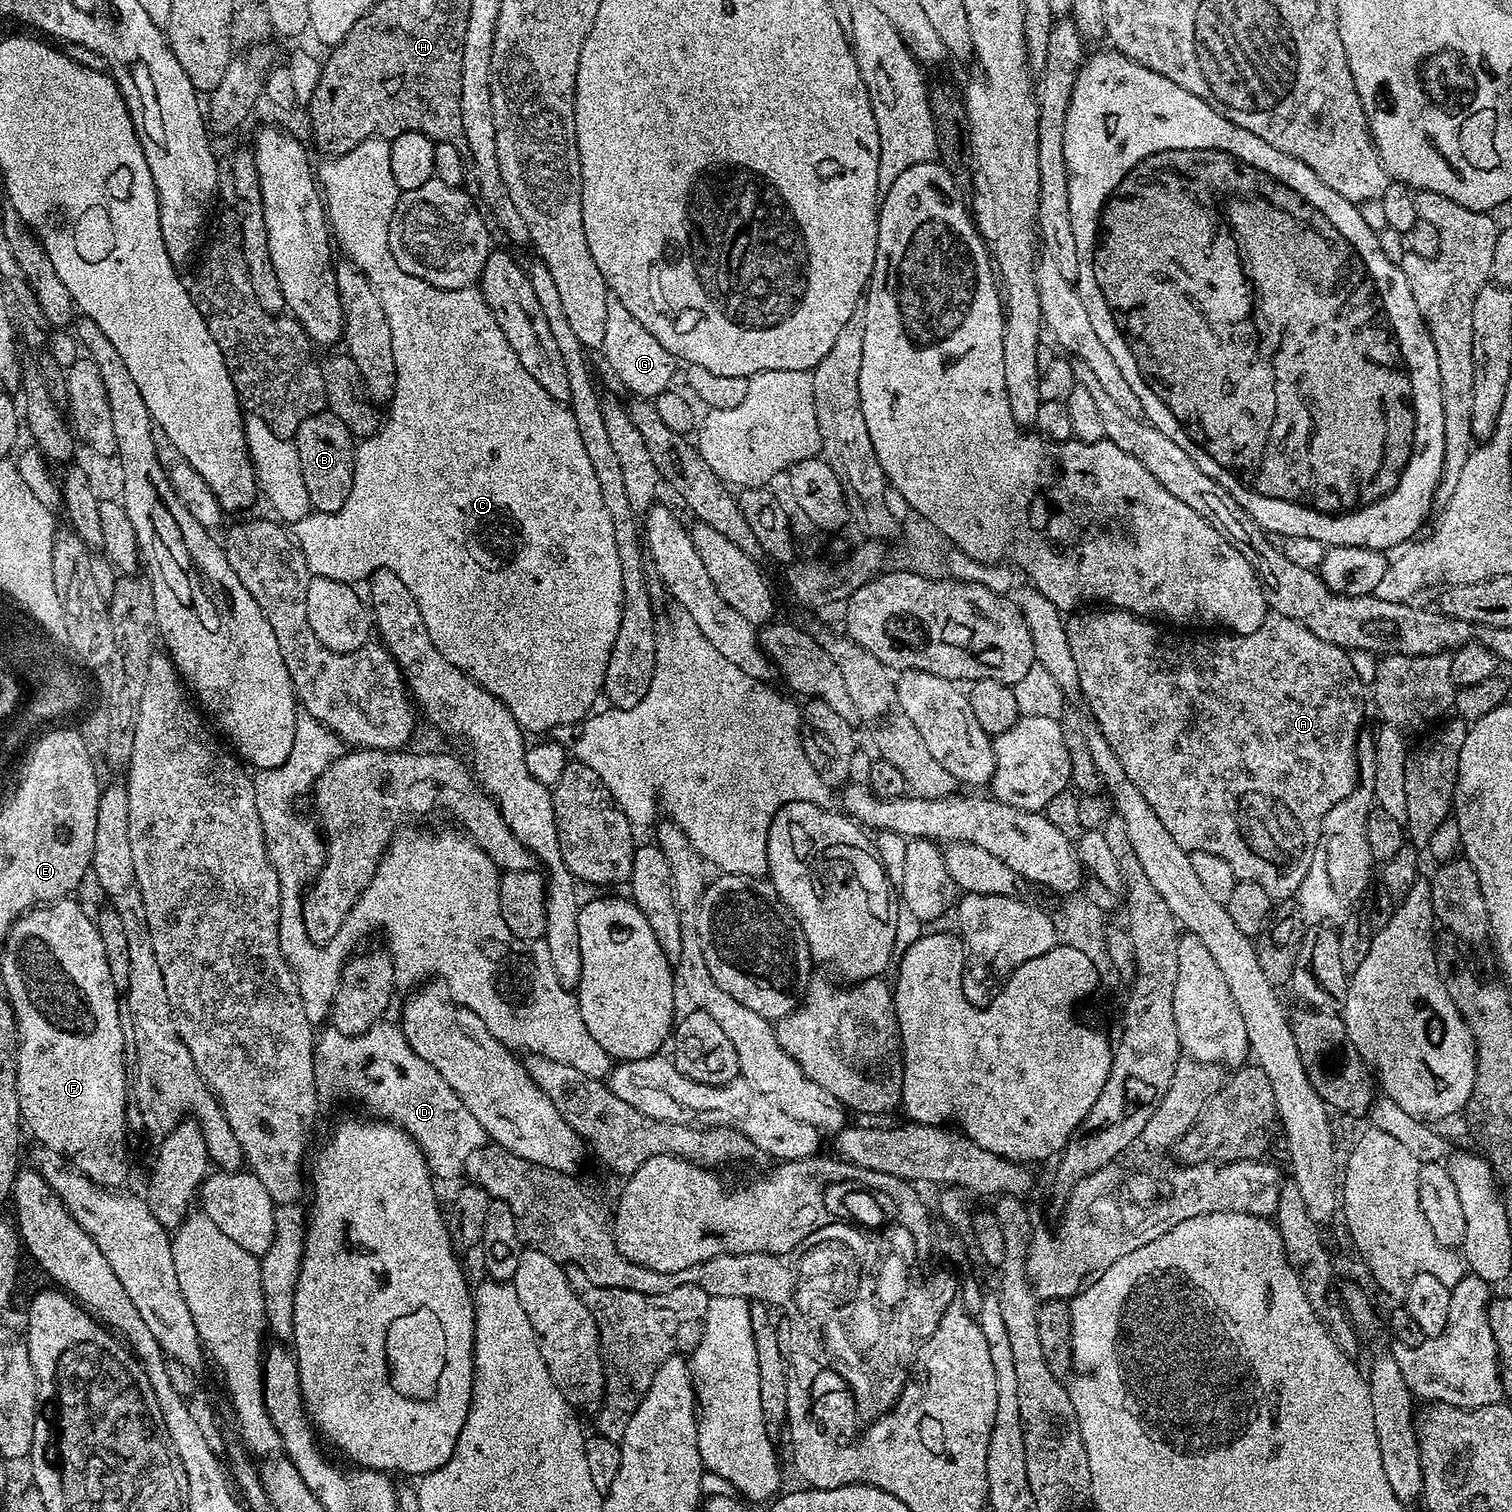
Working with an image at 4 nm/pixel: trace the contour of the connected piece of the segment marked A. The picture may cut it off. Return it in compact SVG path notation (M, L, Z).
M1108 606L1100 610L1104 612L1084 611L1088 610L1080 610L1075 614L1069 615L1064 625L1066 634L1070 638L1070 652L1074 654L1074 662L1078 662L1078 676L1080 678L1079 695L1081 697L1084 696L1088 702L1089 707L1087 706L1087 709L1090 711L1095 725L1103 733L1106 740L1110 742L1114 754L1118 754L1118 760L1122 762L1122 766L1126 770L1130 782L1134 782L1134 786L1138 786L1138 790L1142 790L1142 798L1146 798L1146 802L1150 802L1150 810L1154 810L1154 814L1158 814L1159 820L1162 821L1162 826L1166 826L1166 830L1170 830L1174 842L1178 842L1178 846L1185 848L1188 853L1205 851L1206 854L1214 854L1218 858L1225 859L1233 868L1237 880L1258 882L1258 886L1262 886L1262 890L1266 890L1266 894L1270 894L1273 901L1279 902L1295 897L1296 891L1302 886L1302 878L1306 878L1306 870L1310 870L1310 858L1314 858L1314 850L1320 841L1322 818L1326 818L1326 814L1330 814L1330 810L1335 804L1342 802L1342 798L1346 798L1355 790L1360 779L1360 765L1356 763L1356 743L1360 741L1362 735L1362 729L1360 727L1364 724L1365 685L1361 681L1358 669L1352 664L1349 649L1340 648L1337 644L1331 644L1322 638L1318 638L1318 634L1310 631L1301 620L1295 620L1290 616L1283 616L1281 612L1269 611L1268 615L1264 617L1262 626L1258 626L1258 630L1254 630L1250 634L1242 634L1241 632L1233 634L1228 630L1216 630L1211 633L1213 636L1187 636L1184 633L1187 631L1169 630L1167 627L1161 626L1151 619L1143 616L1135 616L1133 612L1127 612L1124 608Z

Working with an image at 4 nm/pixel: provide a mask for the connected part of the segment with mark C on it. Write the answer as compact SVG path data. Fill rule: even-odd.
M369 137L358 146L354 146L354 150L337 156L328 163L332 164L326 165L321 172L319 169L318 184L322 189L322 199L330 225L330 232L335 243L339 247L340 244L344 247L343 255L347 259L353 260L358 266L358 270L362 270L362 274L366 274L370 286L374 286L374 290L382 302L382 314L386 314L386 322L390 322L390 342L394 346L396 389L392 395L390 407L387 409L387 411L389 410L388 416L386 412L386 419L376 429L376 433L361 439L355 445L354 478L350 486L350 494L346 498L346 502L342 502L342 510L337 512L313 511L306 518L299 520L297 524L291 525L291 535L294 537L297 546L302 550L302 554L306 558L306 566L312 576L334 578L343 584L356 586L359 585L359 580L361 582L367 581L372 573L377 572L380 568L389 568L394 574L398 574L398 578L402 578L406 590L410 590L410 594L414 594L414 602L418 602L418 611L422 613L422 622L426 622L426 634L430 634L430 642L434 642L434 646L438 646L438 654L442 654L442 658L446 658L446 662L458 666L458 670L465 672L473 682L480 684L490 694L494 694L494 698L501 700L510 710L510 714L514 716L514 722L518 722L518 726L523 728L525 733L544 732L540 734L548 734L551 733L548 732L551 728L560 728L563 724L574 723L573 725L575 725L577 722L583 721L593 711L592 703L595 702L596 695L598 697L601 695L606 666L610 662L610 650L614 646L614 638L618 638L618 626L622 622L622 602L624 601L622 565L618 563L618 546L614 546L614 522L610 522L610 514L606 514L606 505L602 502L602 490L598 490L598 478L594 478L594 466L590 466L590 458L586 458L586 446L582 446L582 438L578 434L578 422L574 422L574 414L567 403L550 398L550 394L546 394L546 390L542 390L542 386L538 386L538 382L534 382L534 378L530 378L530 374L526 374L526 366L522 366L522 362L518 362L518 354L514 354L510 342L506 342L506 334L502 334L490 306L484 300L484 293L480 291L479 287L473 286L471 288L459 288L458 290L439 288L422 278L414 278L414 274L406 274L406 270L402 270L402 266L398 266L398 262L394 262L394 254L390 254L388 223L394 214L394 206L400 200L401 191L394 182L394 173L390 171L389 141L383 137Z

